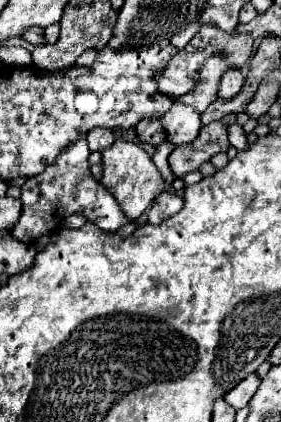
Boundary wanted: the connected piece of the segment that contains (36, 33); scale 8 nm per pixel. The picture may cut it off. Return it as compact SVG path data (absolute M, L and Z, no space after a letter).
M31 28L31 30L25 30L23 38L25 38L27 42L31 42L33 46L43 46L43 44L47 44L47 42L45 42L45 34L43 34L43 28Z

